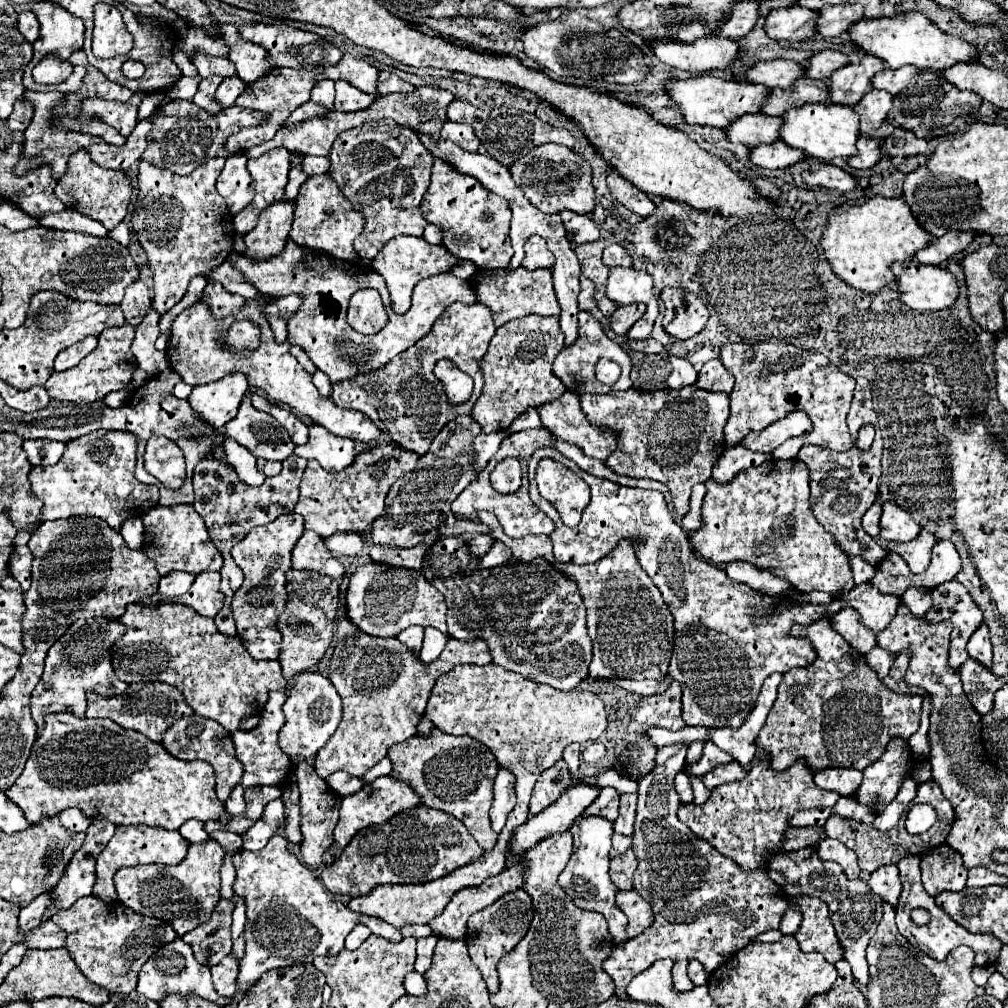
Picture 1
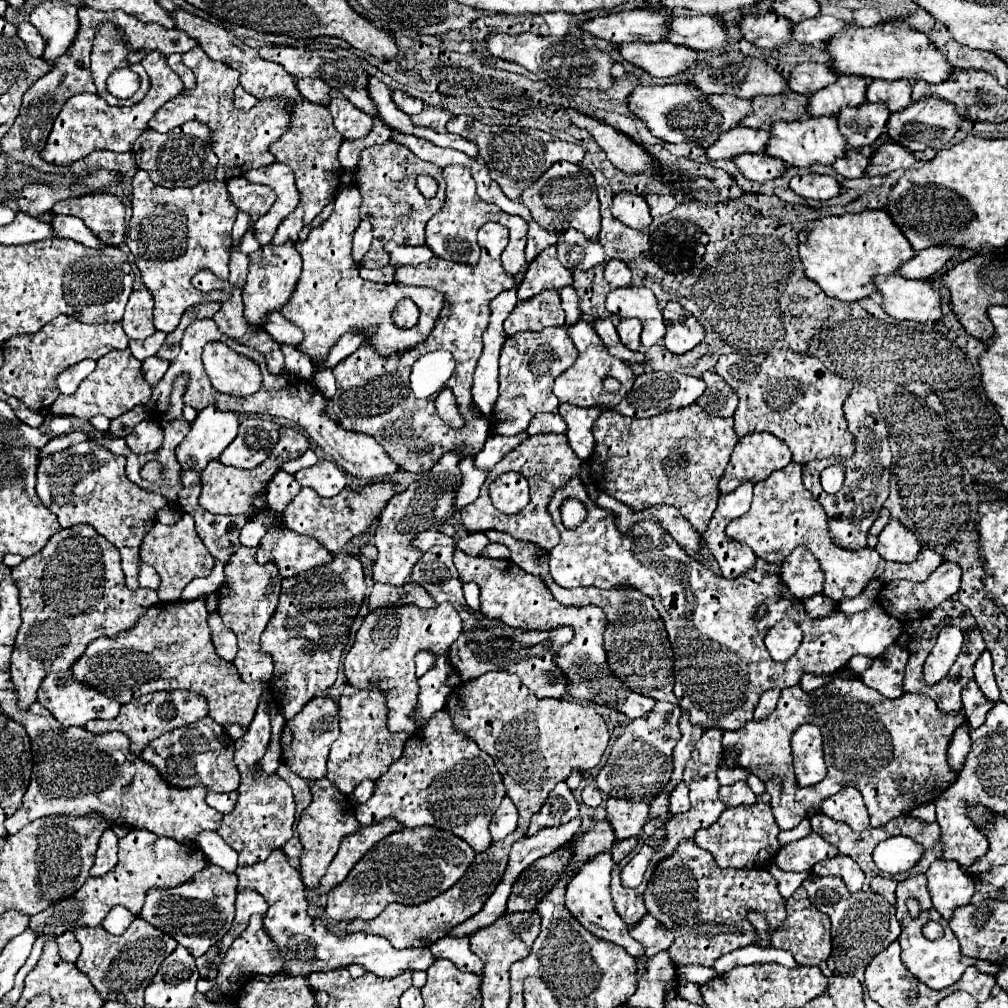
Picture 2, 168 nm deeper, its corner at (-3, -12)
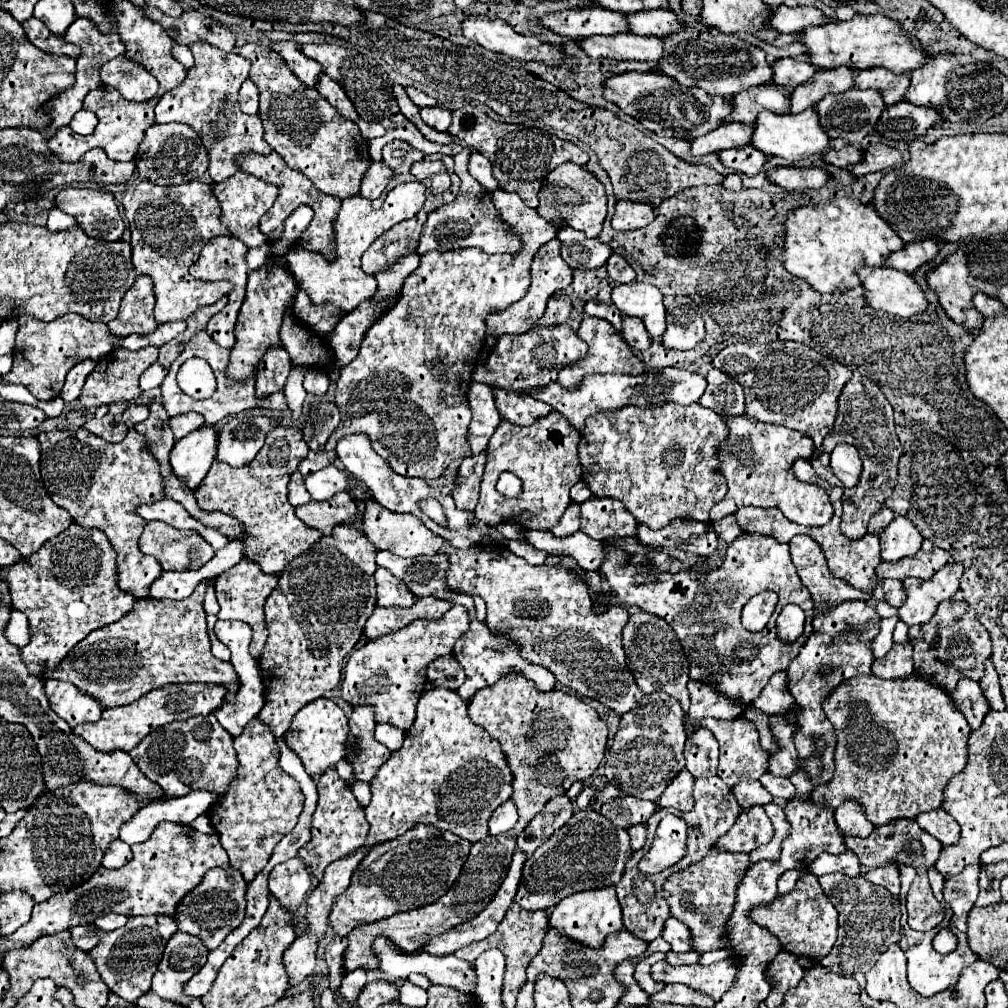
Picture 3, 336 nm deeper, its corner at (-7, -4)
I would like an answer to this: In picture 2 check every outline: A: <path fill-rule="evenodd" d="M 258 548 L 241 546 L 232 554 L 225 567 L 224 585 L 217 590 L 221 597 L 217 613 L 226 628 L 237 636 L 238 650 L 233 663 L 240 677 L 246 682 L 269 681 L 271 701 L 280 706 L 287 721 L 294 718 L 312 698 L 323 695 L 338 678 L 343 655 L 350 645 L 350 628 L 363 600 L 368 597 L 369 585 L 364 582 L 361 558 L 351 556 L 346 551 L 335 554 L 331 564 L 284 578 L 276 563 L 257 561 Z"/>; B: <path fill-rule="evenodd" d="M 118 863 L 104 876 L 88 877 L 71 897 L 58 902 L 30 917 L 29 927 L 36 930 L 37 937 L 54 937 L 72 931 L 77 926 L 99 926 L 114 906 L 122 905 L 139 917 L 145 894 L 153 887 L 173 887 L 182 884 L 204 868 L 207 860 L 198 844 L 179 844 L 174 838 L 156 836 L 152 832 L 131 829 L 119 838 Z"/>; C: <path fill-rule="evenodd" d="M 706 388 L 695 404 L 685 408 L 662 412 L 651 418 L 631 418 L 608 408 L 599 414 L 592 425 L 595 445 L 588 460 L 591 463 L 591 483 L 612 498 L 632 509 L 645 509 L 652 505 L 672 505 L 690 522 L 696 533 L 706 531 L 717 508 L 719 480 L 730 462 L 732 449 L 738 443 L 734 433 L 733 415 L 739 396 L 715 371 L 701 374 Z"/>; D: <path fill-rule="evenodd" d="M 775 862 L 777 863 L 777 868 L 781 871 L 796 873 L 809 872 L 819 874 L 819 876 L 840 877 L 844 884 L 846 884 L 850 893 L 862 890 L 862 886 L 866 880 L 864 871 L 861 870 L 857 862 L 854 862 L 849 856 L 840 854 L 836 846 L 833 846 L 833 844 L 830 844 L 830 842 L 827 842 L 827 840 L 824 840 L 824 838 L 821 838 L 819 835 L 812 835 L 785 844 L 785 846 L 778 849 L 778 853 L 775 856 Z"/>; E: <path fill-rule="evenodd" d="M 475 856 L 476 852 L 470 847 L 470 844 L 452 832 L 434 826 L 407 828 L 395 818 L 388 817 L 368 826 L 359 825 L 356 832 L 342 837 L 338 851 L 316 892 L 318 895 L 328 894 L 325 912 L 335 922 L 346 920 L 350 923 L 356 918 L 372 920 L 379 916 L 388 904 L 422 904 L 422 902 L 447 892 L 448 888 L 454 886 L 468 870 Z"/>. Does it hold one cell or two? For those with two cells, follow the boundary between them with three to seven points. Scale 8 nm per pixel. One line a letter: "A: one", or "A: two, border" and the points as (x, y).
A: two, border (284, 578), (281, 581), (275, 612), (260, 636), (260, 646), (273, 658), (270, 680)
B: one
C: two, border (696, 403), (711, 415), (732, 417)
D: two, border (839, 853), (819, 861), (811, 869), (811, 872)
E: two, border (405, 827), (389, 833), (380, 839), (349, 870), (341, 881), (326, 892)

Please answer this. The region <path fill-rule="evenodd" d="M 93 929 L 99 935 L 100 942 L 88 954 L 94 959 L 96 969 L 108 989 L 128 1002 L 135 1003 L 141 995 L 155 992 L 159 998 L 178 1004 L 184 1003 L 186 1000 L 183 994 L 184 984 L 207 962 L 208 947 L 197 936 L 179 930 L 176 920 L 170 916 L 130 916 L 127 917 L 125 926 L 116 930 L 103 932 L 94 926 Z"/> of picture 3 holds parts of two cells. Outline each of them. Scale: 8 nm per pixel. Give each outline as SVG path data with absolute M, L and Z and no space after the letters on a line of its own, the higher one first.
M130 916L125 926L110 932L95 928L99 945L88 954L94 959L96 969L112 993L128 1002L136 1002L141 995L151 992L151 980L162 958L166 943L177 932L176 920L170 916Z
M177 930L166 943L151 980L151 992L178 1004L186 1000L184 984L207 962L209 949L193 934Z

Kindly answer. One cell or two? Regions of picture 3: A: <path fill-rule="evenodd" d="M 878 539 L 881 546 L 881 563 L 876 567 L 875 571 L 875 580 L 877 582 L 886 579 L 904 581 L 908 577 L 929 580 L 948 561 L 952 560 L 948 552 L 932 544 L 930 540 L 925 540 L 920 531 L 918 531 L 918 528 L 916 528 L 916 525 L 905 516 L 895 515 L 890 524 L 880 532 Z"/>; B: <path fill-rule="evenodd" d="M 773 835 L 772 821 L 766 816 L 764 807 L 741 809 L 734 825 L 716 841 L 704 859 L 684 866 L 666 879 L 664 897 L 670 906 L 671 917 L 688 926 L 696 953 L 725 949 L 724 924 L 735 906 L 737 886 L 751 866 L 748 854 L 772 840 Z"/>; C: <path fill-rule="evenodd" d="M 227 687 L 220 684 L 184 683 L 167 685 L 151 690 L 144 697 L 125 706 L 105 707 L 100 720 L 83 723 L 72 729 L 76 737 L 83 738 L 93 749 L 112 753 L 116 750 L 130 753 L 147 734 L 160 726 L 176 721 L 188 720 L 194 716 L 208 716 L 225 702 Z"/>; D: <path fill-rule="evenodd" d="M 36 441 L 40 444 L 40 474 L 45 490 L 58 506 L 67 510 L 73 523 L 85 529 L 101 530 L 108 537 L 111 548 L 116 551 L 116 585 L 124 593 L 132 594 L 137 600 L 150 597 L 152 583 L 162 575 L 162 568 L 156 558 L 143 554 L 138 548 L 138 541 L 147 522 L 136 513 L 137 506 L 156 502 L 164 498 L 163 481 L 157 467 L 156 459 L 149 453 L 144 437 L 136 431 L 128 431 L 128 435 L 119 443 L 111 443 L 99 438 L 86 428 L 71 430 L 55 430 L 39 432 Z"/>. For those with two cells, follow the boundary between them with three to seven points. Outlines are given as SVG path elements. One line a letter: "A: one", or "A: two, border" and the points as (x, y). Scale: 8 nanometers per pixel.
A: two, border (924, 539), (920, 547), (912, 555), (895, 561), (881, 561)
B: two, border (715, 847), (728, 851), (744, 851), (747, 854)
C: one
D: one

